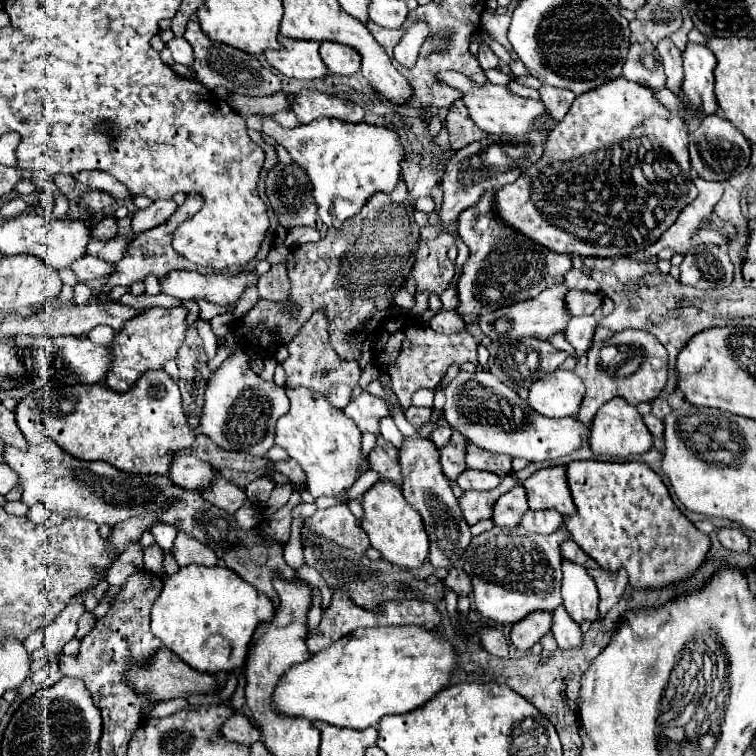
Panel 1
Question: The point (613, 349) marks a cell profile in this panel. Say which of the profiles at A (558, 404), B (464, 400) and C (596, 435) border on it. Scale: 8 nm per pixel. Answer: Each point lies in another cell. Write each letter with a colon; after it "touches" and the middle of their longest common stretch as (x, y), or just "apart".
A: touches (583, 391)
B: touches (580, 422)
C: touches (609, 400)

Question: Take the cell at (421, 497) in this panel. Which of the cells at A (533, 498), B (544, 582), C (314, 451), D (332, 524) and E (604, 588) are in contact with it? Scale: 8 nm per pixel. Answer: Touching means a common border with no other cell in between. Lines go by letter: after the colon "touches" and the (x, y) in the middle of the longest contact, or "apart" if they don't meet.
A: apart
B: touches (464, 551)
C: apart
D: apart
E: apart

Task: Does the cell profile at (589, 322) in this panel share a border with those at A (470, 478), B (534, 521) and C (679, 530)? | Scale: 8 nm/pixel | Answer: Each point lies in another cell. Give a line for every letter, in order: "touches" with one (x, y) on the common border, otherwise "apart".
A: apart
B: apart
C: apart

